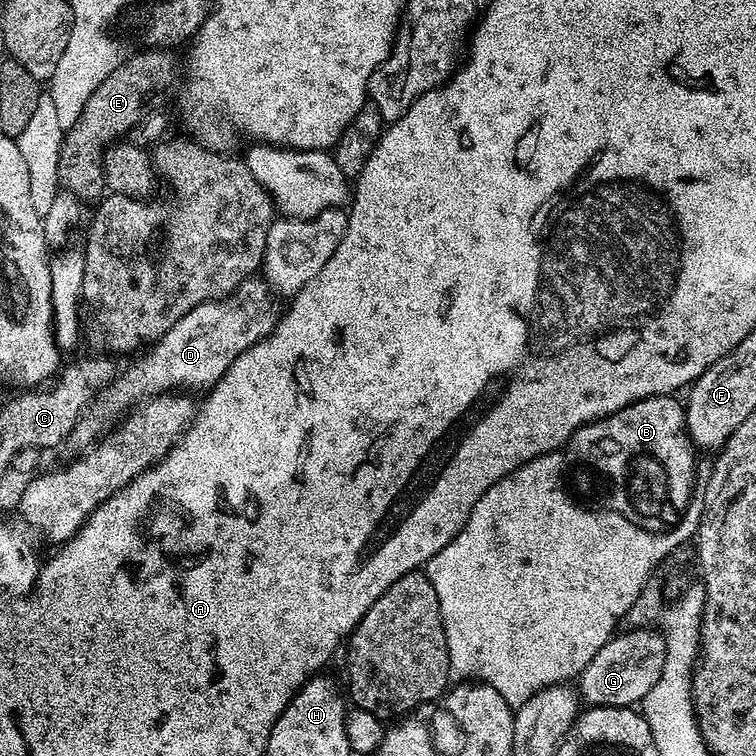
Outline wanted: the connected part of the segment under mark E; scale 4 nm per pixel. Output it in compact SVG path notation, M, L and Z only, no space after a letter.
M147 50L137 56L121 59L113 72L90 94L82 114L74 126L67 129L61 146L59 183L72 191L82 202L96 202L105 195L104 152L121 139L120 136L139 129L149 114L161 107L164 95L176 80L176 60L171 51Z

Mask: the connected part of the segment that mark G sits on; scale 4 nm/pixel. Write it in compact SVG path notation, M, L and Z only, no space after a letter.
M636 626L631 629L633 632L621 631L613 635L612 639L606 642L606 646L602 646L602 650L598 650L594 658L590 658L590 662L578 677L578 691L585 705L597 708L631 708L643 702L646 694L654 690L654 682L662 678L662 666L666 662L666 642L659 631L651 632L648 628L651 627Z

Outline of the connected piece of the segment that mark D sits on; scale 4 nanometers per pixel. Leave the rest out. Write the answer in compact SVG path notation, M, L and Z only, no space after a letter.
M249 278L224 299L207 300L204 304L194 306L186 318L178 318L178 322L174 322L174 326L170 326L170 330L166 330L166 334L143 353L145 356L141 360L130 365L125 372L123 369L92 401L74 430L70 430L67 447L72 447L76 454L87 452L133 405L143 404L153 396L192 390L188 388L211 389L234 362L234 358L272 333L282 315L281 305L276 305L272 299L273 293L263 279Z

